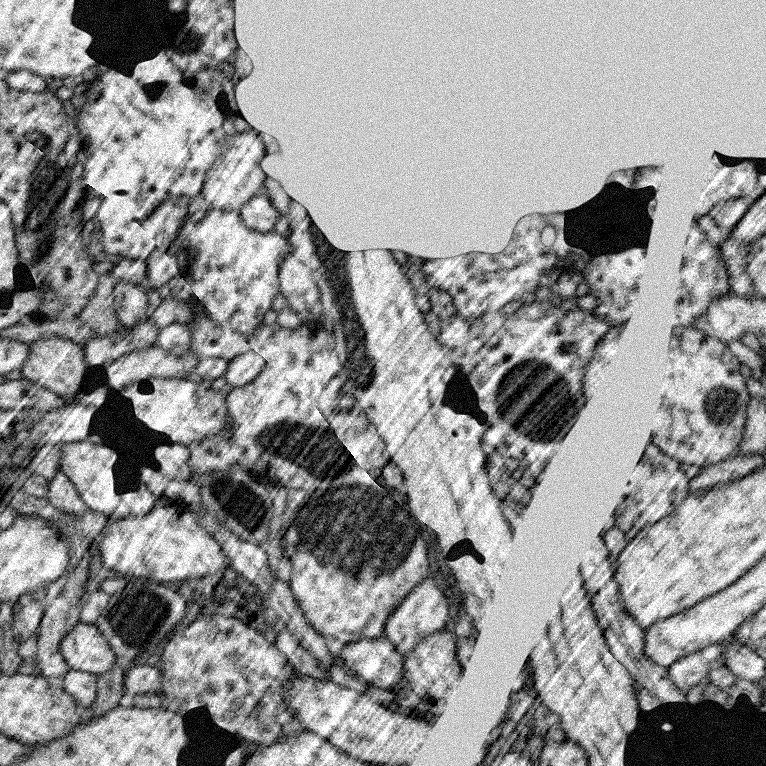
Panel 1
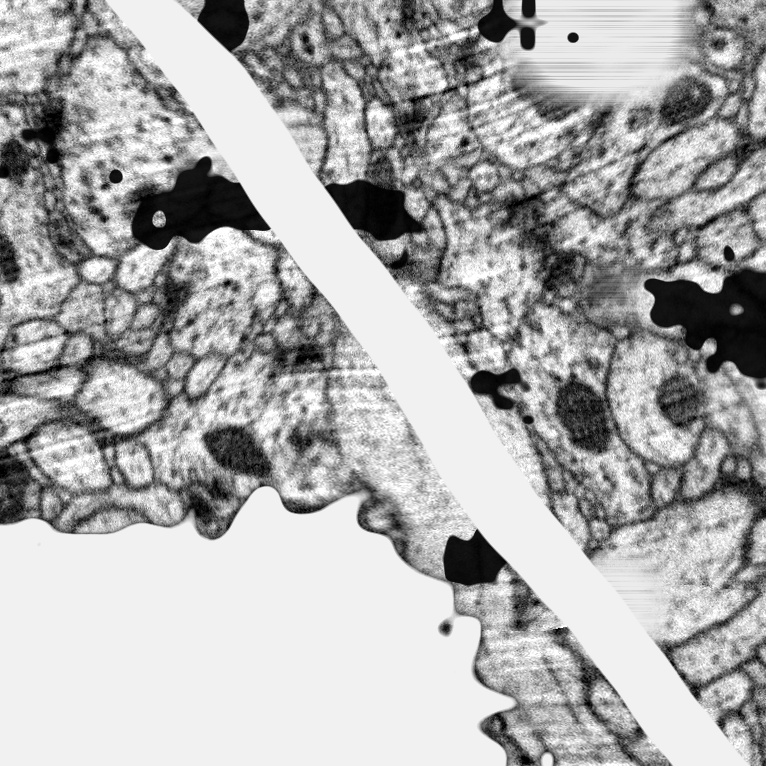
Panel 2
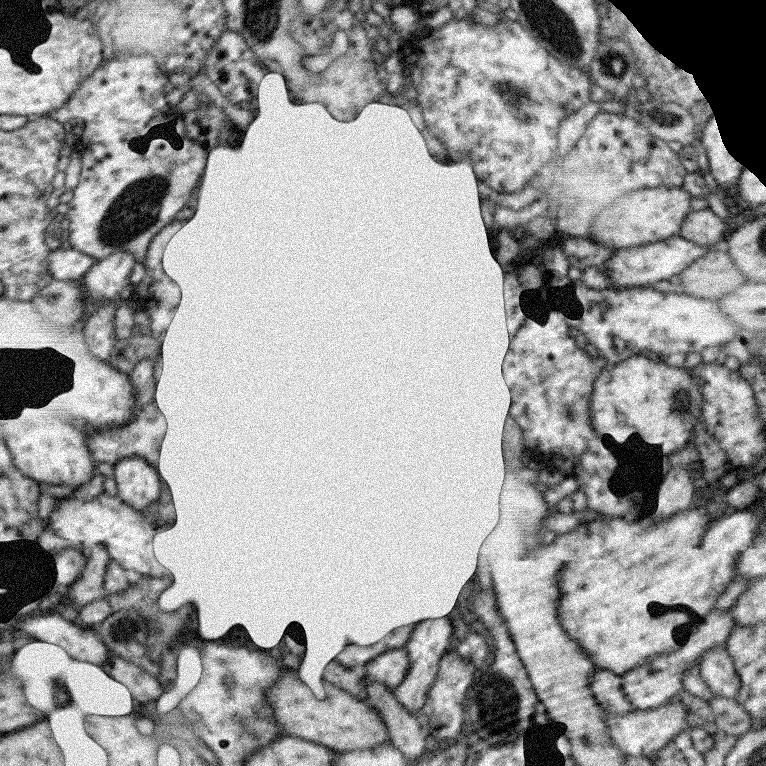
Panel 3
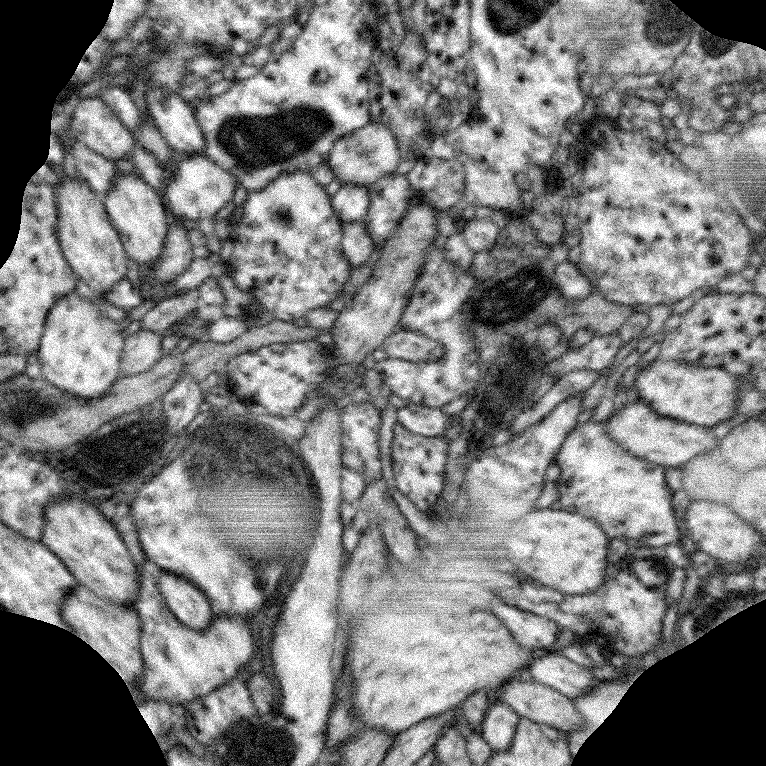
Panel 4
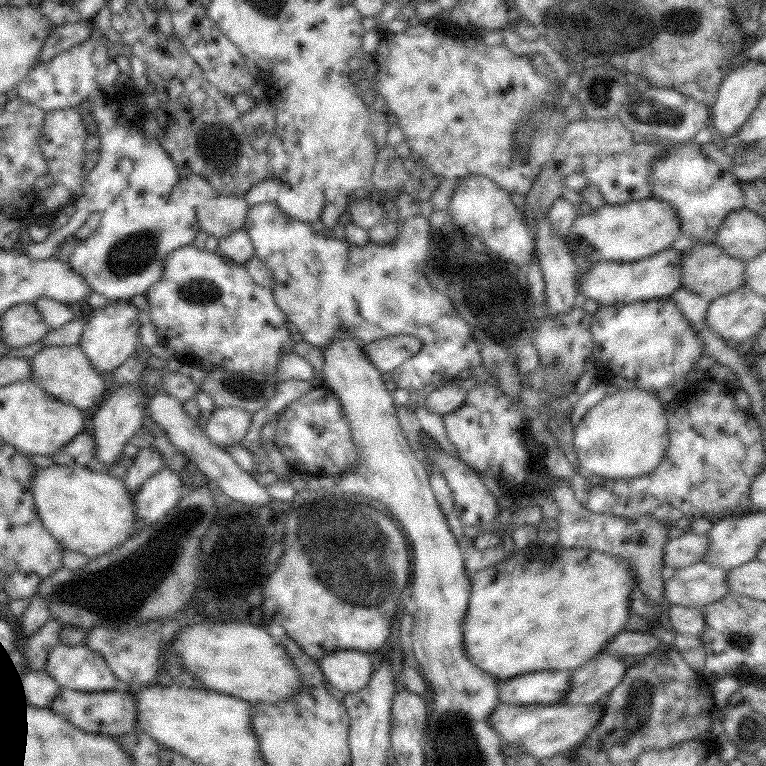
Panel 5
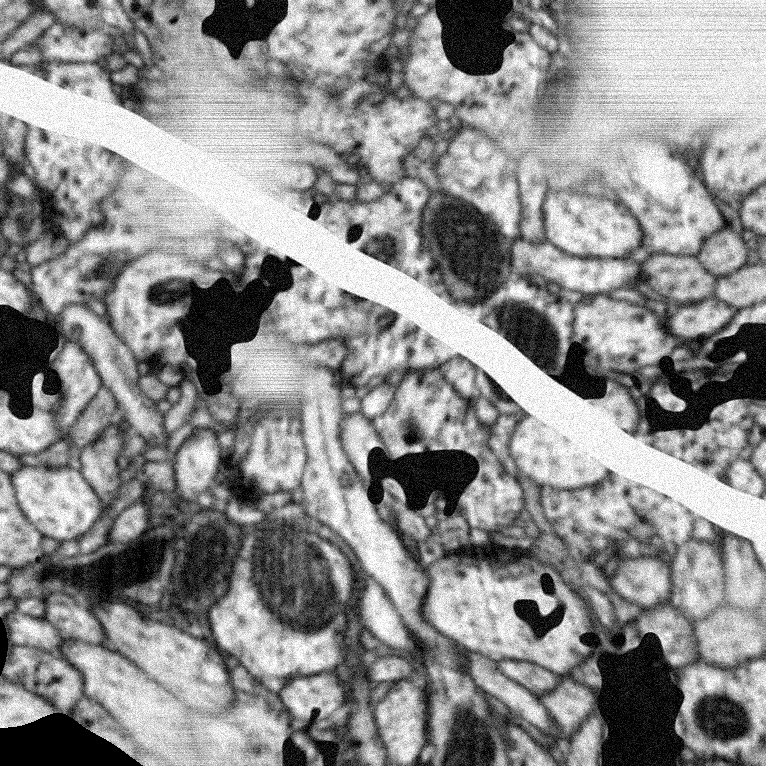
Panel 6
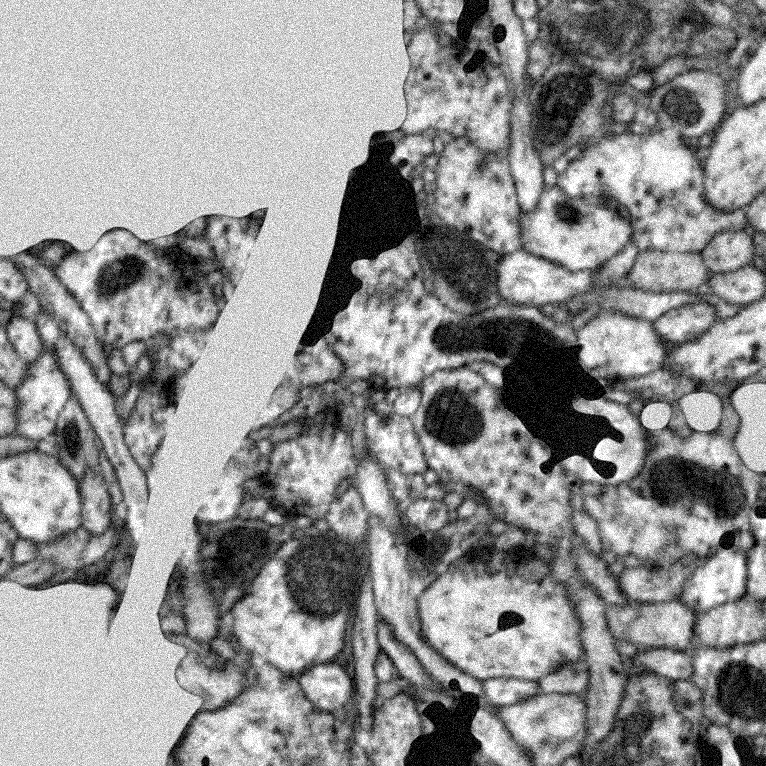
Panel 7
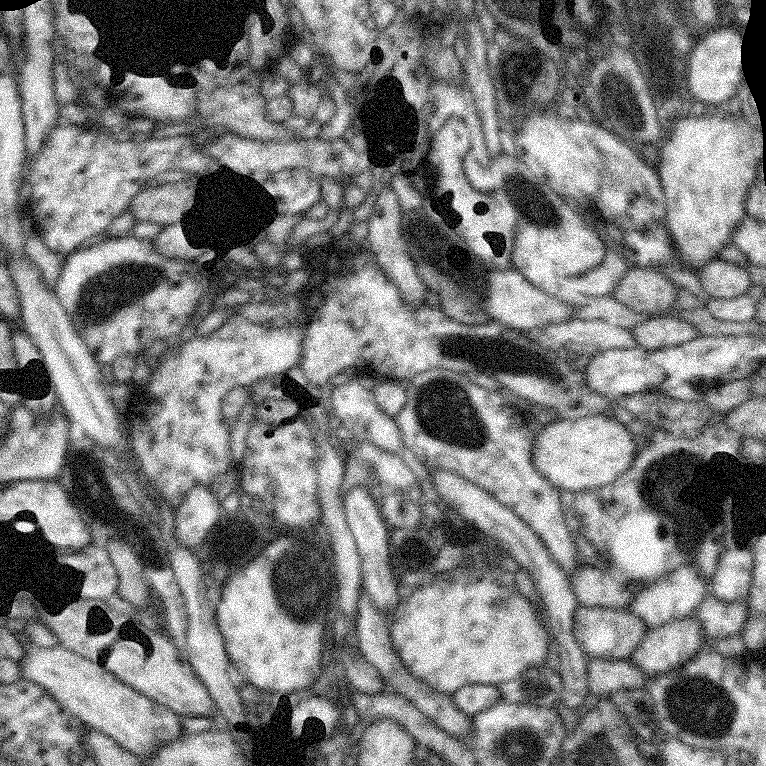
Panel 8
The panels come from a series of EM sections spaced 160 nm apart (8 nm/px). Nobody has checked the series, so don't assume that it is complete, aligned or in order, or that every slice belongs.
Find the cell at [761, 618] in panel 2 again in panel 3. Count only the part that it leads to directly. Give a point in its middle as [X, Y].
[660, 680]

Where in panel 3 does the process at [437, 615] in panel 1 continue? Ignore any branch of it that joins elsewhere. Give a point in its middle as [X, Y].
[429, 640]

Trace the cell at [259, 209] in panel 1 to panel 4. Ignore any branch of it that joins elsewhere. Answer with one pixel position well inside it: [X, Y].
[352, 203]

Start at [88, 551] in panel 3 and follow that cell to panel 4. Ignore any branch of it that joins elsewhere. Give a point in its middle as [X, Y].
[1, 368]

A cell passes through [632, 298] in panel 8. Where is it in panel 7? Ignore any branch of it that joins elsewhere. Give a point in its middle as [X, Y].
[656, 272]

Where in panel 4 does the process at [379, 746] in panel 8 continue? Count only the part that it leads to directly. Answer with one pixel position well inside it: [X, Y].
[206, 719]

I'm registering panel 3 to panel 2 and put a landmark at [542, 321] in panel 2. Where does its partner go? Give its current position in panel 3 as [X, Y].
[545, 333]

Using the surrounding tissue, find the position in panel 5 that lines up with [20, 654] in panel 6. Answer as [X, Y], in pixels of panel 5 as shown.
[45, 691]

